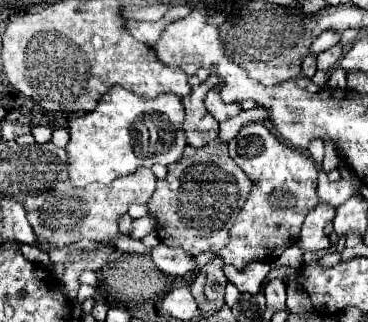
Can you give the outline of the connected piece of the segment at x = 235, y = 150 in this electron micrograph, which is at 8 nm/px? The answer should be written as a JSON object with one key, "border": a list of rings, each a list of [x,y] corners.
{"border":[[[259,122],[247,124],[239,130],[237,138],[229,142],[229,154],[251,178],[253,188],[231,228],[231,240],[219,256],[225,264],[233,264],[237,270],[243,270],[249,262],[271,262],[271,258],[279,258],[299,240],[299,230],[307,212],[319,202],[318,169],[313,158],[279,142],[273,132]]]}

